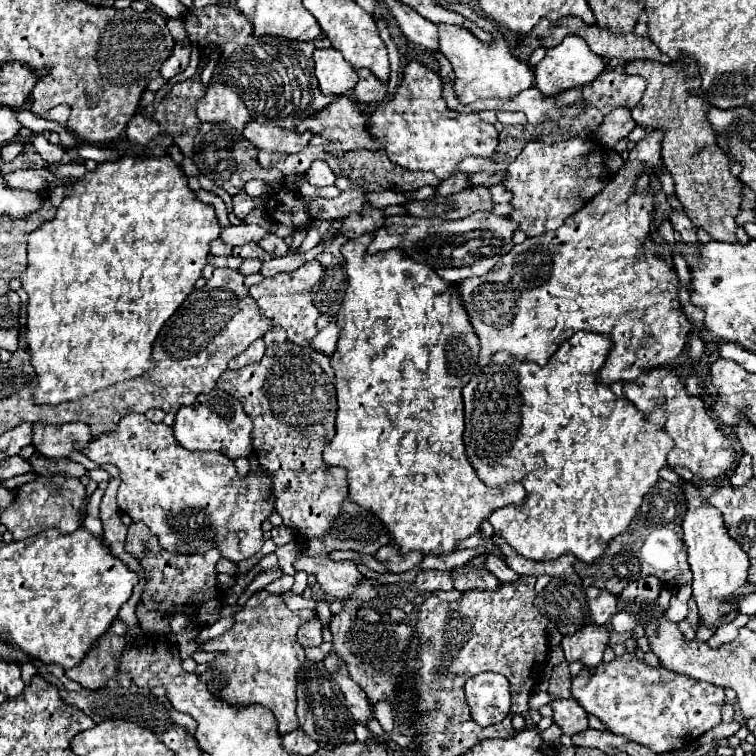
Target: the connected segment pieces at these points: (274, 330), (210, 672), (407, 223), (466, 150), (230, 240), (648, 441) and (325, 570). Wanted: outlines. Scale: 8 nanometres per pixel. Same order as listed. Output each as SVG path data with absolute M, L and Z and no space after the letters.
M272 321L272 327L270 327L270 331L264 335L264 341L266 341L266 347L272 345L272 343L284 343L284 341L286 341L286 331L284 331L278 323Z
M266 589L256 591L234 615L234 625L220 637L204 643L206 651L216 651L220 655L214 659L216 653L204 653L200 649L192 655L196 663L208 663L208 669L200 675L200 679L206 679L210 691L228 703L260 703L268 707L278 719L278 731L282 735L298 729L296 673L300 663L306 661L306 655L304 647L296 641L296 631L304 621L314 617L316 615L308 609L290 611L276 593L268 593Z
M474 213L470 217L458 221L444 219L416 219L416 217L386 217L384 225L376 231L374 241L368 251L378 253L392 247L400 247L418 263L430 265L444 281L460 283L468 277L486 275L496 263L514 247L512 235L516 231L516 223L506 215L494 213Z
M410 61L402 71L402 83L394 97L368 115L368 131L384 143L392 163L408 171L432 171L438 179L456 173L456 165L464 157L490 157L498 145L494 125L482 121L476 113L462 115L450 111L442 99L440 77L420 61Z
M238 225L238 227L226 227L222 231L222 239L228 243L228 245L244 245L244 243L260 243L266 233L272 233L272 229L264 229L260 225Z
M580 331L580 333L574 333L570 339L566 339L544 367L540 367L536 363L520 363L520 361L512 359L506 351L498 351L496 355L492 355L490 367L482 367L470 379L470 383L464 387L464 411L466 411L464 445L466 445L468 459L470 459L472 467L476 469L478 477L486 485L506 485L510 481L518 481L526 489L526 501L520 507L516 507L518 513L520 513L518 515L520 523L526 523L526 537L520 539L520 541L514 541L514 545L512 545L514 551L520 553L526 559L550 561L550 559L556 559L556 557L560 557L564 553L574 553L584 563L596 561L606 551L608 541L612 537L616 537L618 533L624 533L628 529L628 523L638 513L644 495L658 481L658 469L662 469L666 465L666 455L674 447L674 439L668 437L666 431L664 431L664 419L666 419L666 415L664 415L664 399L658 399L658 405L652 409L652 413L644 415L644 413L640 413L636 409L634 403L630 403L624 397L616 397L608 385L602 385L598 381L598 371L604 367L610 349L612 349L612 339L608 335Z
M300 553L294 559L294 569L314 575L320 589L326 595L336 599L344 599L352 595L354 587L358 585L358 567L354 561L334 561L330 555L306 555Z

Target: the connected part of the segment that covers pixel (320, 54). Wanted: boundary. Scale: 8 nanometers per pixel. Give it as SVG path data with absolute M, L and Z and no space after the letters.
M332 47L316 49L314 63L320 91L324 95L346 95L358 83L356 69L344 61L340 51Z

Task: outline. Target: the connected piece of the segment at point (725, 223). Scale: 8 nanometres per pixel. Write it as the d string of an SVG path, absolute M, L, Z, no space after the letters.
M682 57L682 61L672 61L670 65L662 65L656 61L628 61L622 65L624 71L628 75L640 75L646 79L646 91L644 97L640 99L640 103L632 109L632 119L636 121L636 125L644 127L644 129L660 129L664 131L664 139L662 139L662 159L666 169L670 171L674 183L676 183L676 197L680 199L680 203L684 205L688 217L692 219L692 223L704 231L708 231L712 235L714 241L728 241L728 243L736 243L736 215L740 213L740 189L742 183L740 179L730 175L728 169L728 157L726 153L718 147L716 143L716 133L712 129L712 125L708 123L708 99L704 95L692 95L690 91L696 89L700 91L700 77L696 73L696 61L692 57Z

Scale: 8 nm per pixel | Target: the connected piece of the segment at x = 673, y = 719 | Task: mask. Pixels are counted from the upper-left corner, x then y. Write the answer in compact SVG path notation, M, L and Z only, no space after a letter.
M626 651L622 657L614 657L610 663L600 663L594 673L588 673L584 667L580 675L572 679L570 691L572 699L584 707L586 713L596 715L608 731L628 737L656 753L688 747L688 743L694 743L700 735L722 721L722 687L688 675L676 675L666 667L650 667L632 651Z

